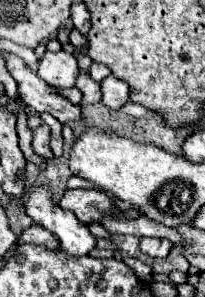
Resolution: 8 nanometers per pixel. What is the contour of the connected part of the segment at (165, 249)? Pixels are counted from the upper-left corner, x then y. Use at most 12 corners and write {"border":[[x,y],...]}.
{"border":[[142,238],[140,250],[152,258],[166,258],[172,242]]}

